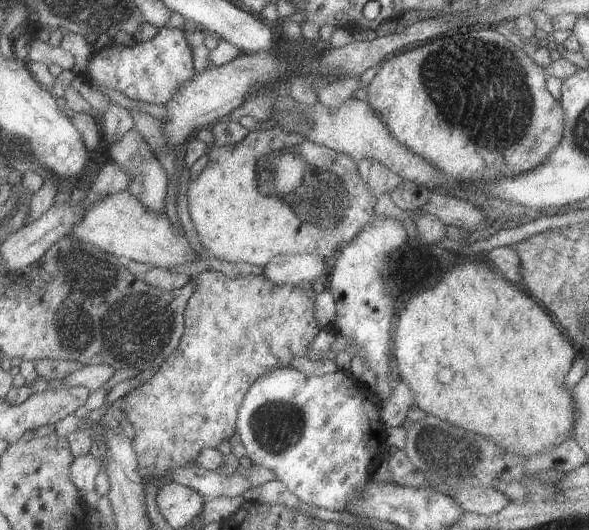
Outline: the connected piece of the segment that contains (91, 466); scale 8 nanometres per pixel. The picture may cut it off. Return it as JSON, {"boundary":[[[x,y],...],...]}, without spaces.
{"boundary":[[[85,453],[84,455],[75,457],[69,467],[69,478],[74,487],[81,493],[84,501],[88,505],[95,506],[100,495],[94,490],[94,477],[103,463],[101,457]]]}

